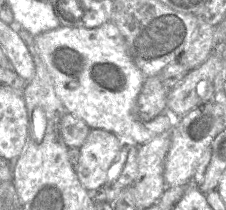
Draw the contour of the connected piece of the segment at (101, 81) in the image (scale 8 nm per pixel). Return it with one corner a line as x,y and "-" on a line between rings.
112,21
94,28
59,26
36,35
34,41
66,112
81,118
91,129
112,132
124,142
141,146
176,125
174,115
167,107
150,121
143,121
140,118
137,99
146,77
133,61
124,36

